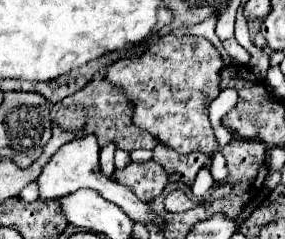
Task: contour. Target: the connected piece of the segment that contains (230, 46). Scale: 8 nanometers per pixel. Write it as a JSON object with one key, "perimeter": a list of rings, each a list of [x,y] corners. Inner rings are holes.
{"perimeter":[[[227,39],[227,41],[223,41],[223,49],[229,53],[229,57],[231,57],[235,63],[249,63],[249,59],[251,59],[249,51],[243,49],[243,47],[237,43],[237,39]]]}

